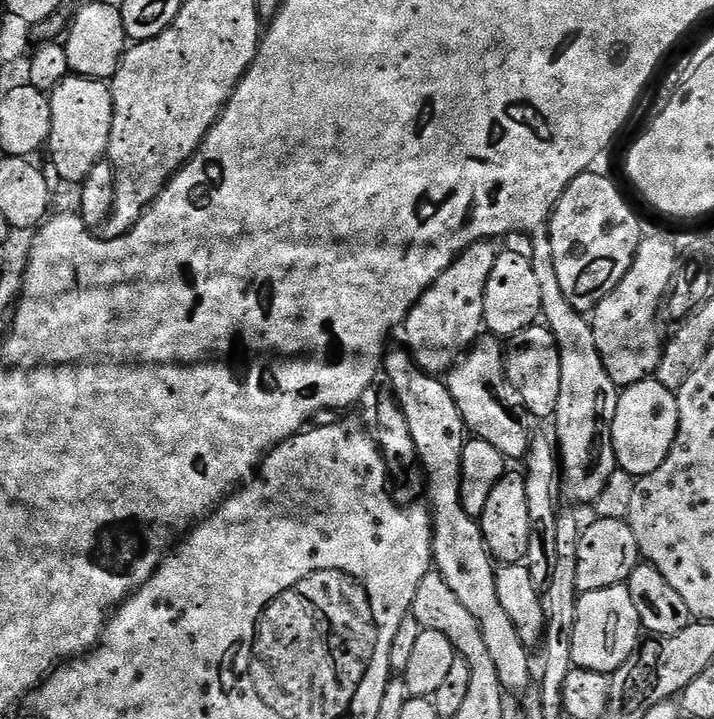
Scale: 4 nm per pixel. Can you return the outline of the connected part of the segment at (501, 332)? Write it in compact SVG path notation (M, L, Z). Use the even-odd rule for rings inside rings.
M501 251L494 270L490 272L490 282L486 288L484 303L484 323L487 331L497 338L516 337L541 319L542 286L537 265L520 252Z

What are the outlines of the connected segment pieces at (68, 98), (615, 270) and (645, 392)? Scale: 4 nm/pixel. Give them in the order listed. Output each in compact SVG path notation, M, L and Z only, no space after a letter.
M69 74L50 94L50 114L52 115L52 129L46 152L52 155L52 168L66 183L79 186L84 183L90 170L94 170L98 161L107 157L110 132L114 122L112 89L103 80L91 80L85 76Z
M589 170L574 178L574 182L570 182L570 186L562 194L548 222L548 237L554 254L554 270L558 274L564 297L579 312L588 314L600 305L602 298L612 293L614 286L618 286L622 278L626 278L626 270L630 270L636 257L642 231L640 232L640 220L636 217L635 210L628 205L619 186L610 177L599 176L596 170Z
M655 378L627 385L618 398L612 427L619 471L639 478L658 470L658 466L666 462L679 432L680 414L673 389L662 386L662 382Z

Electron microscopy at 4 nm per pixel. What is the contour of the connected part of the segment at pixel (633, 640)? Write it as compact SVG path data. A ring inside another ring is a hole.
M627 584L593 588L579 597L574 626L573 658L575 667L589 672L615 674L636 655L642 643L639 608Z

